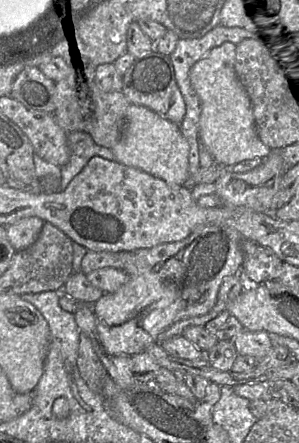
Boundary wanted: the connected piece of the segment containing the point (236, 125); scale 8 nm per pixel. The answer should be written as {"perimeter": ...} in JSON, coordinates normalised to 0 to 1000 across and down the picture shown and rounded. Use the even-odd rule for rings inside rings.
{"perimeter":[[[753,95],[706,111],[635,158],[639,192],[669,221],[666,312],[716,363],[783,372],[846,357],[890,357],[906,334],[860,305],[836,221],[786,163],[793,102]]]}

